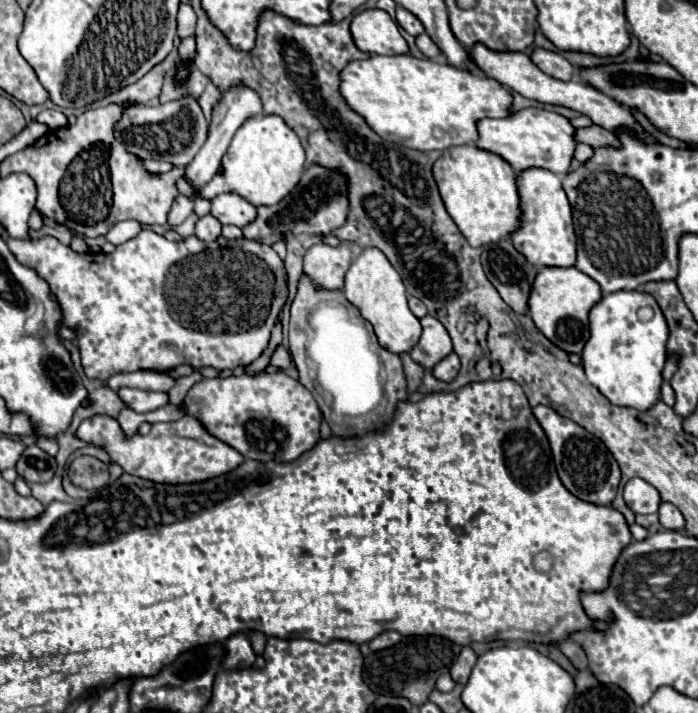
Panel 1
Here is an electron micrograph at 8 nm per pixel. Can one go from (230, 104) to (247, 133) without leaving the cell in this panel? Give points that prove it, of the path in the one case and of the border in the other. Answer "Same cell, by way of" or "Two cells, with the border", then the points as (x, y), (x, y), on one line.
Two cells, with the border (199, 195), (200, 190), (219, 173), (222, 156), (226, 153), (238, 128), (245, 124), (246, 120), (260, 116), (263, 113)

